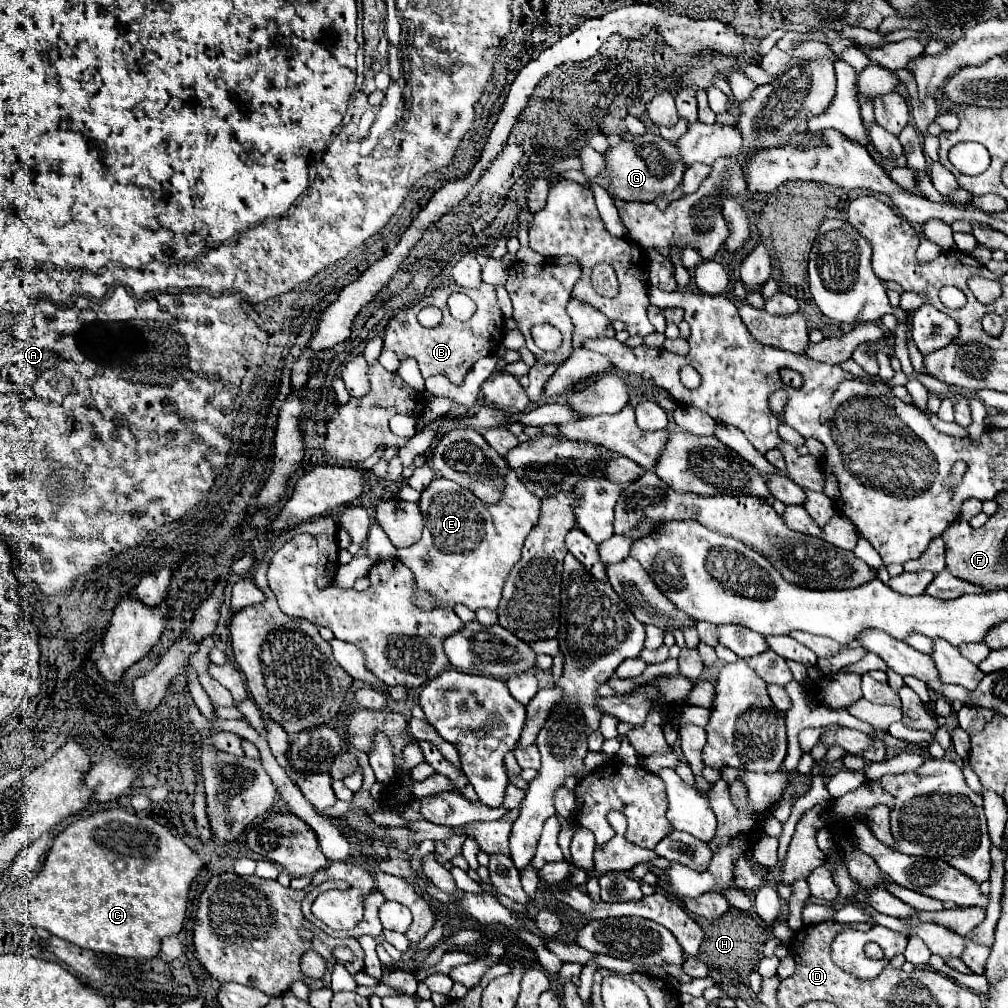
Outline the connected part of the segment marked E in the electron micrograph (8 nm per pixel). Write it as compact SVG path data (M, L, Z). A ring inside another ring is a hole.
M510 471L504 497L496 505L486 505L458 483L444 477L436 477L430 483L430 487L422 491L418 507L424 517L424 533L422 539L410 547L410 565L408 565L416 581L414 605L422 607L424 611L430 611L432 605L454 607L458 603L466 605L472 611L478 611L480 607L496 609L502 597L502 585L510 569L518 563L522 555L522 543L530 529L534 527L534 523L538 521L540 497L530 493L514 471Z

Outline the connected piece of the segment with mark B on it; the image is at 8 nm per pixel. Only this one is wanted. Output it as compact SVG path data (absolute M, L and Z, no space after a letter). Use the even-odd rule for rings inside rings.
M482 283L480 289L464 289L460 285L446 285L442 289L436 289L432 291L430 295L422 297L418 303L414 303L412 307L406 307L402 311L398 311L390 323L386 325L386 335L384 335L384 349L390 349L398 355L398 359L406 359L406 357L412 357L418 361L418 369L422 373L424 379L432 377L432 375L444 375L448 377L454 385L462 385L466 373L472 369L472 365L480 359L480 349L488 349L488 341L494 343L494 337L500 337L502 341L502 333L504 331L504 317L500 313L500 307L498 307L498 301L496 301L496 289ZM452 291L462 291L466 293L478 307L478 311L468 319L468 321L456 321L450 311L448 311L448 305L446 305L446 299ZM428 305L436 305L442 309L444 313L444 319L438 327L434 329L424 329L416 315L420 309L428 307ZM488 333L492 339L488 339Z

